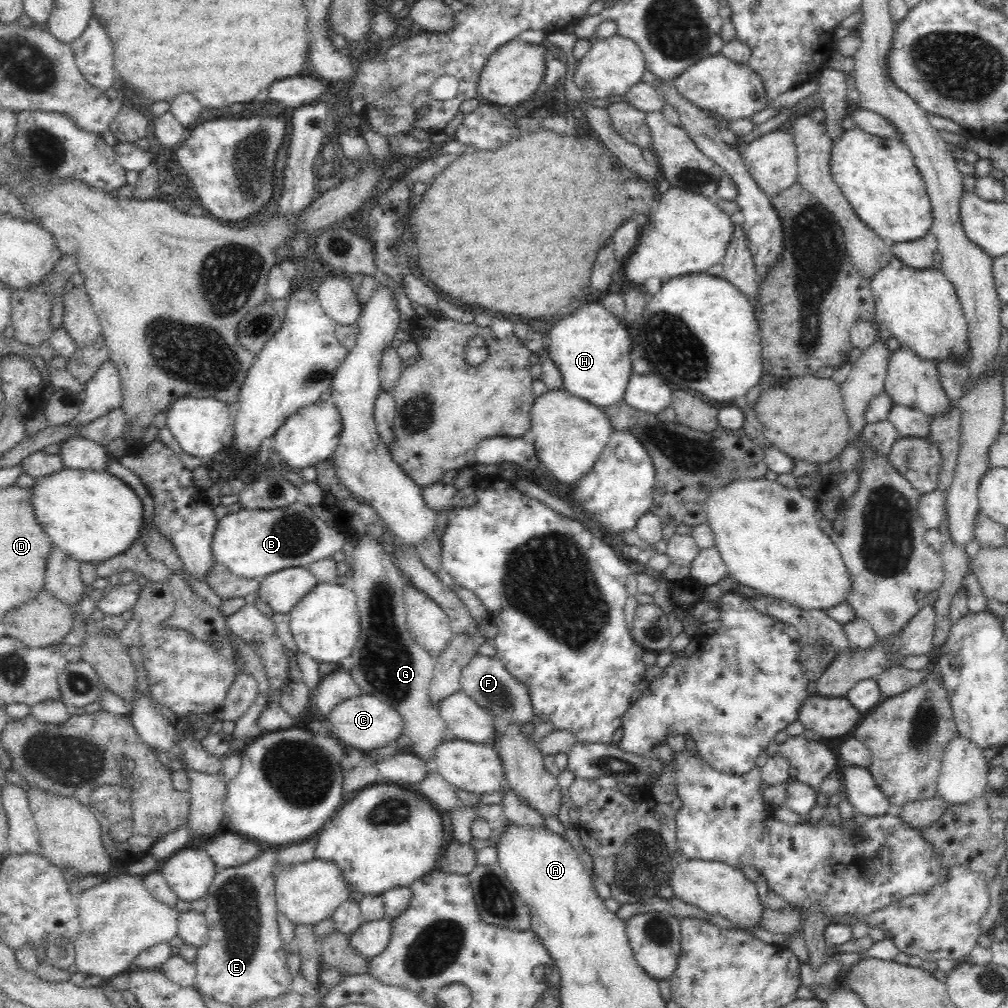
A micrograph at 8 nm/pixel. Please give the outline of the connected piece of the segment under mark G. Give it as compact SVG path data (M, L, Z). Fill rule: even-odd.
M369 536L357 540L352 564L353 575L349 585L357 597L361 633L352 652L354 666L349 672L360 687L361 693L381 699L402 715L405 721L402 738L402 743L406 743L405 751L428 765L428 772L419 782L418 790L429 798L440 814L451 818L454 811L467 807L456 794L456 789L442 778L432 763L435 748L445 740L447 726L429 693L435 660L428 651L418 645L407 627L404 599L407 579L401 570L394 566L392 556L386 554L382 545Z

